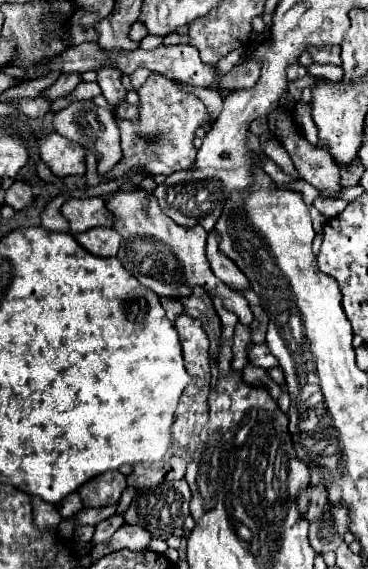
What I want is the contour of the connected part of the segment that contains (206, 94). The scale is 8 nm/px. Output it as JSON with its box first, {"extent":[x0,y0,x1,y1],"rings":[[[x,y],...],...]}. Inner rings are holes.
{"extent":[177,82,223,125],"rings":[[[182,82],[177,83],[180,83],[180,87],[182,87],[184,92],[196,95],[196,97],[204,103],[208,115],[210,115],[210,125],[212,125],[222,111],[223,100],[220,97],[219,92],[209,88],[188,85]]]}

